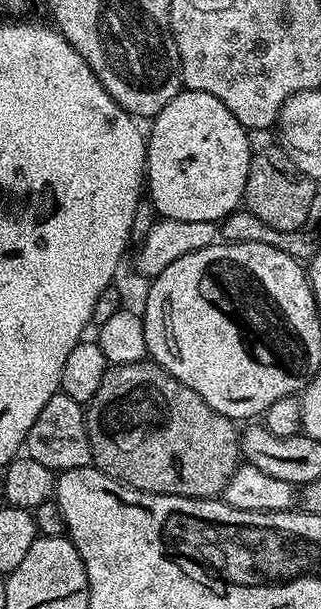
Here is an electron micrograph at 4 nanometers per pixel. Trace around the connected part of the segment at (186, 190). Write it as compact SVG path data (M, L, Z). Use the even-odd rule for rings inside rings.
M184 88L150 122L151 133L146 134L147 168L145 170L145 189L156 214L163 219L182 221L222 222L223 218L240 208L245 191L245 179L249 175L252 151L249 147L247 130L221 103L205 91Z

